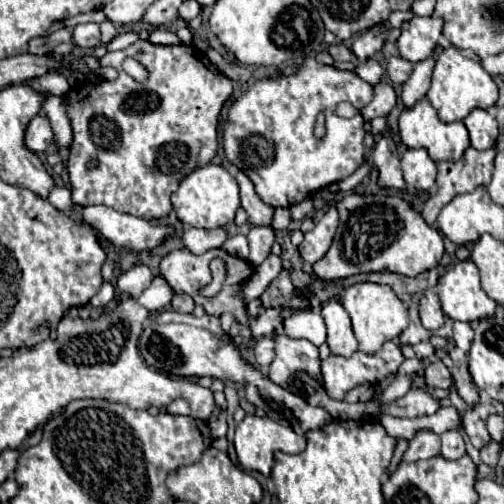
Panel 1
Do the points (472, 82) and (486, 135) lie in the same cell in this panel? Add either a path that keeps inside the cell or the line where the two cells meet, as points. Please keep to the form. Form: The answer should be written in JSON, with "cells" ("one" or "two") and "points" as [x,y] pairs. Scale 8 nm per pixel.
{"cells":"two","points":[[463,121],[474,109],[480,108],[487,110]]}

